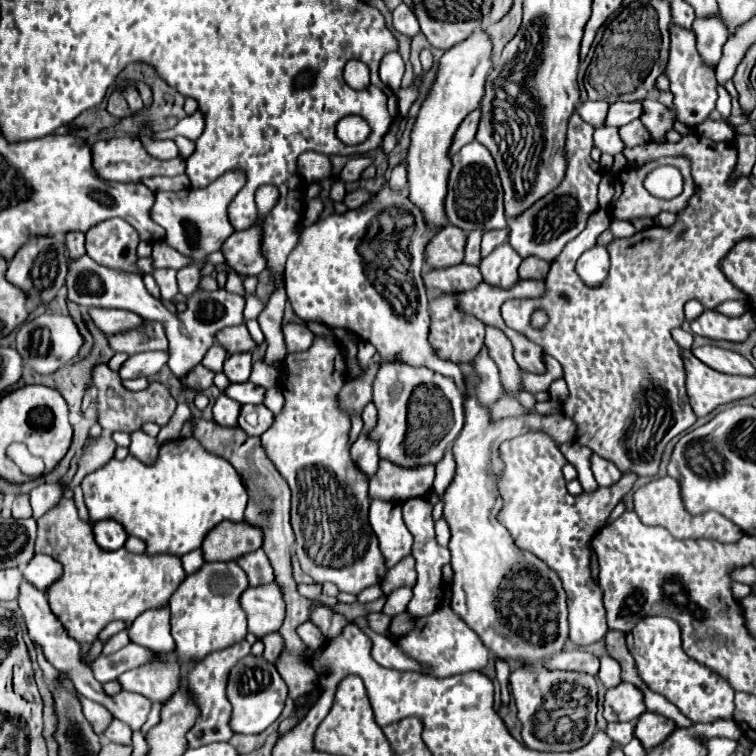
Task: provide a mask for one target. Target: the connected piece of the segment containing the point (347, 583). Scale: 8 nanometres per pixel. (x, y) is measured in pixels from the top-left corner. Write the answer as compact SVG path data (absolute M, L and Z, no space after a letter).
M316 335L308 351L288 353L284 359L284 367L286 377L282 379L282 393L286 403L282 411L274 417L272 427L262 435L262 445L292 489L292 527L296 533L294 553L300 561L302 571L308 573L314 581L330 581L340 591L358 595L364 587L380 583L386 567L384 557L378 549L378 539L368 523L370 479L352 463L350 417L346 411L340 411L340 403L336 403L336 395L346 383L346 359L336 337Z

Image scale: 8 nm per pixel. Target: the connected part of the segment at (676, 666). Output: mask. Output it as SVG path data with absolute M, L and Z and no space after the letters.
M650 616L628 633L628 649L636 659L640 677L648 683L648 687L660 695L664 695L670 703L674 703L682 715L686 715L694 723L708 723L714 719L732 717L734 711L734 691L730 685L712 673L708 667L692 661L682 651L680 629L676 621L664 616Z

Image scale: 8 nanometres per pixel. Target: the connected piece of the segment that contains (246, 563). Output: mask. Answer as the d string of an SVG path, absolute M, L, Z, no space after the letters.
M262 549L252 551L248 555L242 555L238 559L238 565L246 571L250 587L258 587L262 583L272 583L274 581L272 565L270 565L270 561L268 561L268 557L266 557L266 553Z

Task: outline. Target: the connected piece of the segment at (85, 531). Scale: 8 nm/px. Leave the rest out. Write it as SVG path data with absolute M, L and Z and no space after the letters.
M62 499L58 507L48 511L42 519L38 519L38 539L36 539L36 553L48 553L56 561L64 565L64 575L48 589L48 601L54 611L54 615L62 621L64 629L70 637L74 637L80 643L94 643L96 635L110 623L110 621L124 621L126 627L134 623L134 619L148 611L148 609L160 609L168 605L168 599L176 591L176 587L186 579L186 573L182 569L182 563L178 557L172 555L134 555L126 551L124 547L118 551L104 551L96 545L92 525L84 523L74 507L72 499Z

